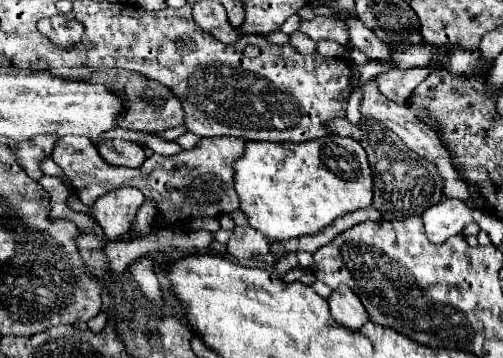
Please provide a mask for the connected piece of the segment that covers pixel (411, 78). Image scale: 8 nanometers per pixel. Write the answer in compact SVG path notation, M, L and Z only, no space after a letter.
M410 68L410 70L386 70L380 72L374 80L382 96L396 104L406 104L412 96L414 88L428 76L426 68Z

